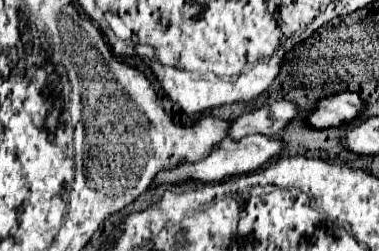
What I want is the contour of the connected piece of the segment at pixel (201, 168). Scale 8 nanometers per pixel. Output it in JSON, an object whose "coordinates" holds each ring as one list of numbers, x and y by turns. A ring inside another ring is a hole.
{"coordinates":[[251,134,251,136,241,138,239,142,227,138,227,140,223,140,223,144,219,144,219,148,215,148,215,152,211,152,201,162,195,162,195,164,179,164,179,168,173,168,173,170,167,170,167,172,159,172,159,176,153,180,151,188,155,184,175,184,175,182,183,182,187,178,201,180,201,182,219,182,219,180,223,180,227,176,233,176,233,174,251,172,251,170,257,170,259,166,267,164,269,160,279,158,283,154,285,146,287,146,287,142,281,136]]}

